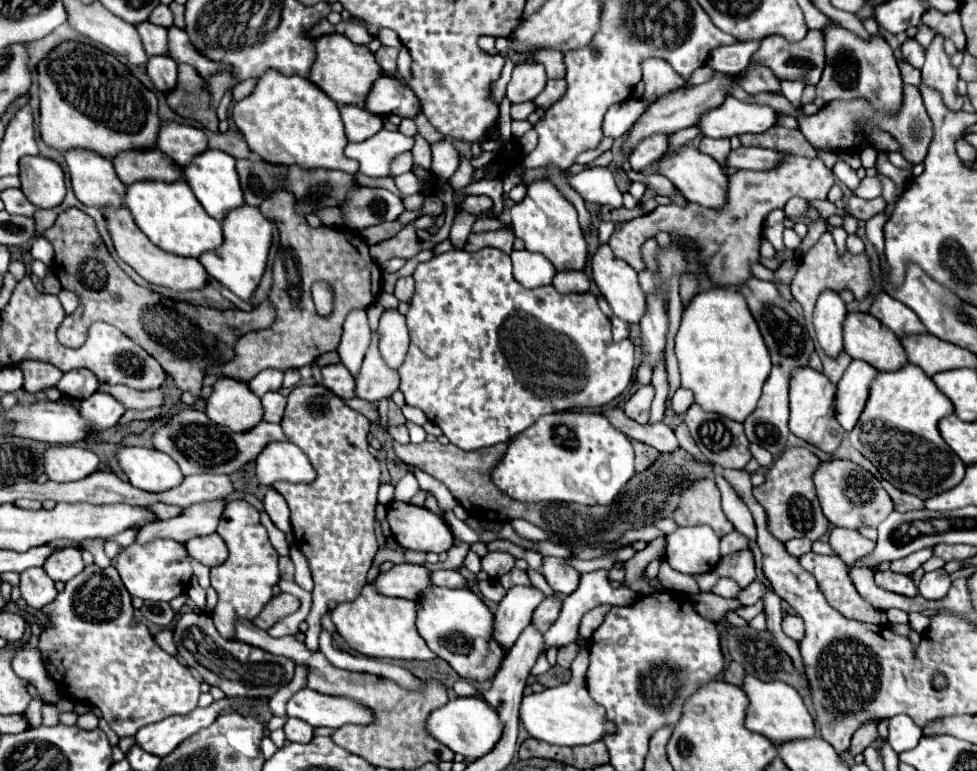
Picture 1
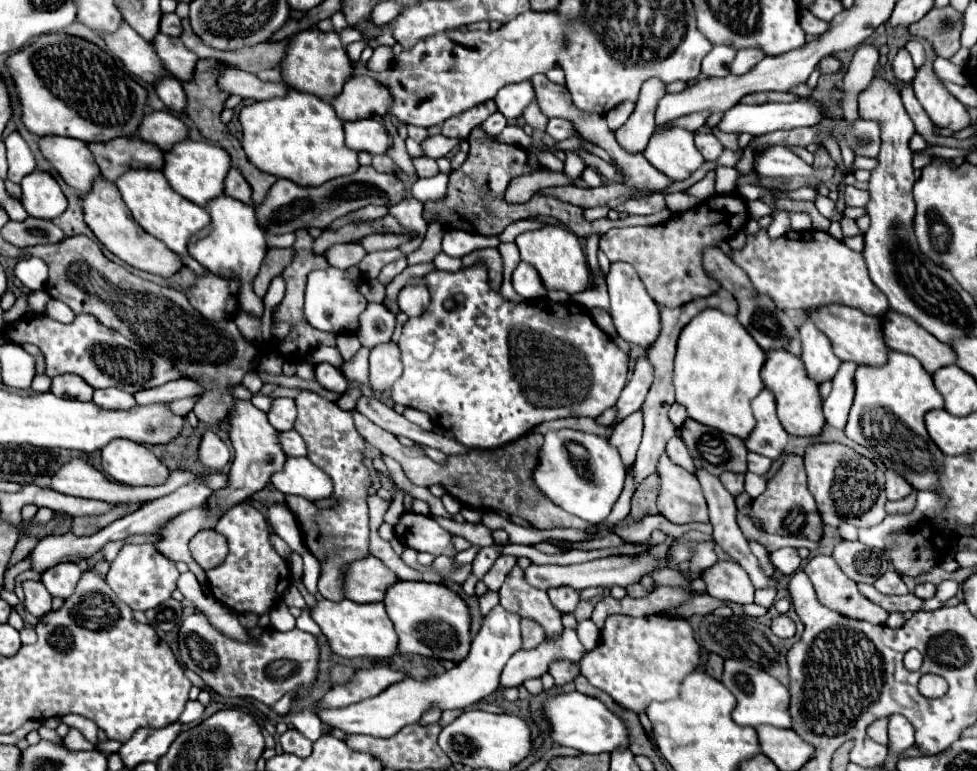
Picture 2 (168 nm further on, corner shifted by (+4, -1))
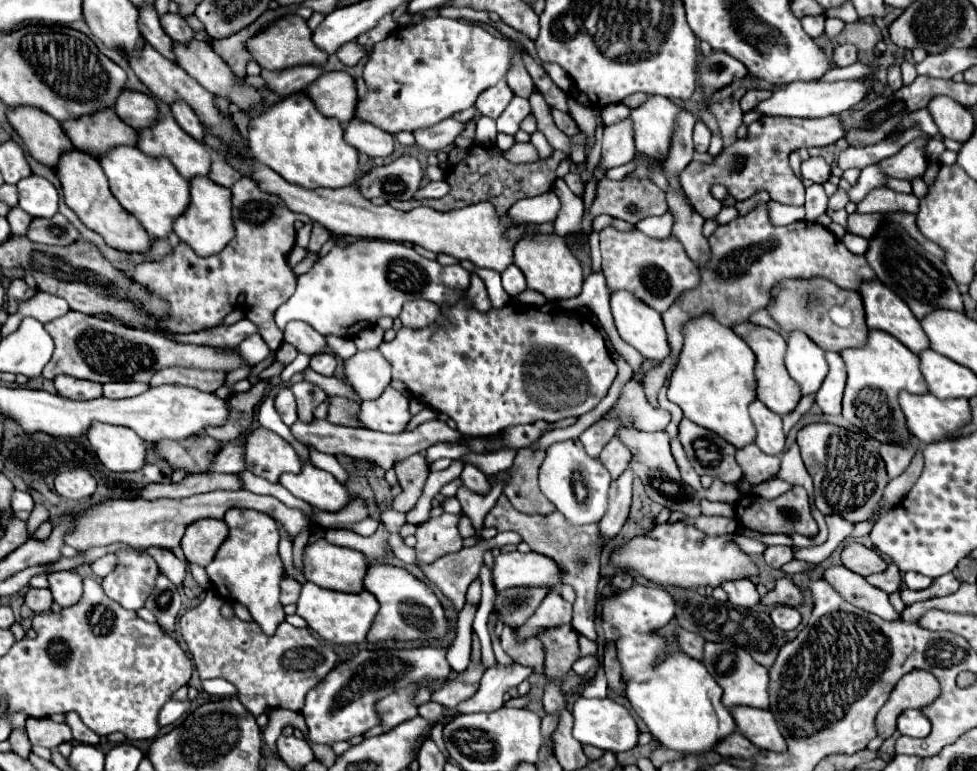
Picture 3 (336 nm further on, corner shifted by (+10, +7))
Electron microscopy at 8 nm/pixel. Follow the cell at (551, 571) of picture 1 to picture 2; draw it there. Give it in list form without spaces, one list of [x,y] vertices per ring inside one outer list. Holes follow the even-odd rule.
[[[567,586],[551,588],[547,594],[549,594],[551,604],[553,604],[561,614],[571,614],[571,612],[577,608],[577,604],[579,604],[579,592],[573,590],[573,588],[567,588]]]

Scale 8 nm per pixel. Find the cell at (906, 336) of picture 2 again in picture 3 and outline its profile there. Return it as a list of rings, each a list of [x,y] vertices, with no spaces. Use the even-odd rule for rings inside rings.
[[[879,280],[863,284],[861,298],[865,304],[869,330],[889,332],[915,354],[929,348],[929,338],[923,332],[919,320],[915,320],[907,304],[903,304],[903,300],[899,300],[899,296],[895,296],[893,292],[887,292],[887,288],[879,284]]]

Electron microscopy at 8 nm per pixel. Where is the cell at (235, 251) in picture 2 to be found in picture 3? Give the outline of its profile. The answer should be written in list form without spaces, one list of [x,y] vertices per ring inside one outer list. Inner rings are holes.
[[[195,178],[189,182],[191,184],[191,204],[187,212],[175,220],[175,234],[195,248],[197,256],[213,256],[221,252],[235,236],[235,226],[233,226],[233,216],[231,216],[231,190],[219,188],[219,184],[211,182],[209,178]]]

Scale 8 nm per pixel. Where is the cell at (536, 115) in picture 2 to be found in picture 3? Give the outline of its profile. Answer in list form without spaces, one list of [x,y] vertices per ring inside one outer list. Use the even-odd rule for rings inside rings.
[[[515,60],[515,64],[511,66],[511,72],[507,72],[507,84],[521,98],[529,98],[533,94],[533,90],[535,90],[533,80],[531,80],[531,76],[525,70],[521,60]]]

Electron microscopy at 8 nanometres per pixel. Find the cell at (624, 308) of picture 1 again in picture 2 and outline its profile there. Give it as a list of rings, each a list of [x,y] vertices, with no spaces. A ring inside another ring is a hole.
[[[625,262],[611,264],[609,276],[607,276],[607,286],[609,286],[609,298],[611,298],[611,318],[617,328],[617,334],[621,338],[625,338],[627,342],[637,344],[647,350],[649,344],[653,344],[653,340],[657,340],[657,332],[661,332],[661,320],[659,320],[655,300],[647,294],[637,272]]]

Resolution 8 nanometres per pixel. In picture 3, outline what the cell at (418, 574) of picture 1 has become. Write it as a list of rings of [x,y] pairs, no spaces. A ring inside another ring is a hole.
[[[317,538],[313,544],[309,544],[305,548],[303,564],[305,564],[303,566],[305,578],[321,588],[329,588],[329,590],[337,590],[337,592],[353,592],[353,594],[359,594],[365,590],[363,578],[369,570],[369,560],[365,558],[363,552],[335,546],[335,544],[329,544],[325,538]]]

